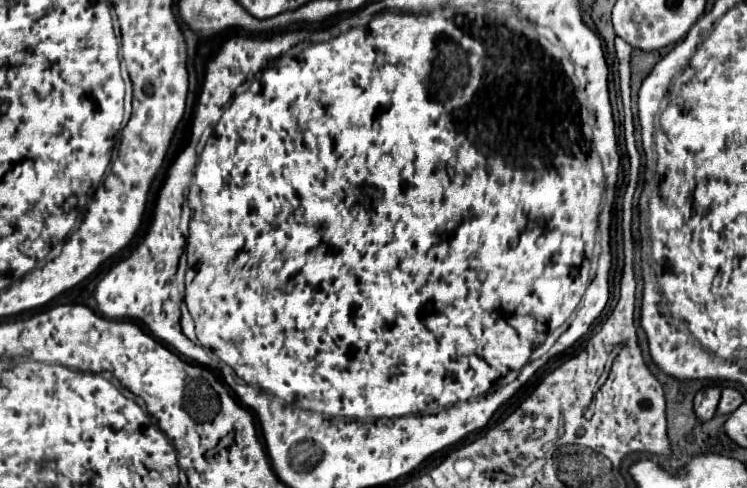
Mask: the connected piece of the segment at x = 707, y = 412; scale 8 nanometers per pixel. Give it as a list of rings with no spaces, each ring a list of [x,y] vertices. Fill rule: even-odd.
[[[704,387],[702,391],[696,393],[696,397],[694,397],[694,413],[696,413],[700,423],[706,423],[716,415],[718,399],[720,399],[720,387]]]

